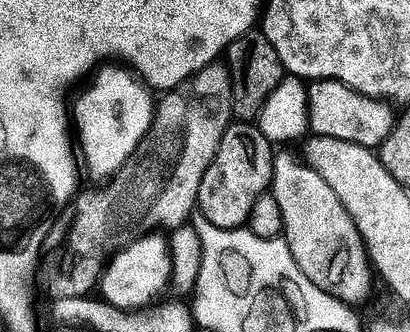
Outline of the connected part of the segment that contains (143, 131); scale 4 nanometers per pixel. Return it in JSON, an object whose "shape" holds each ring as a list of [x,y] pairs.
{"shape":[[[120,64],[97,69],[87,86],[88,91],[77,100],[76,106],[74,102],[74,126],[80,129],[78,150],[86,170],[88,165],[94,177],[112,180],[127,162],[132,161],[145,136],[152,131],[158,102],[148,83]]]}

